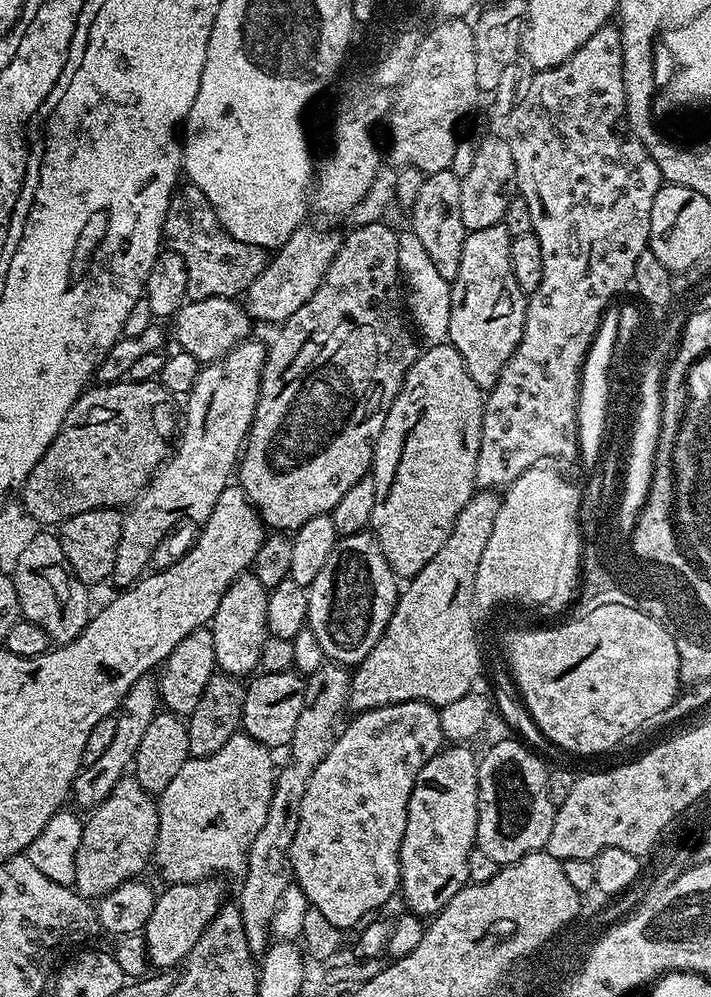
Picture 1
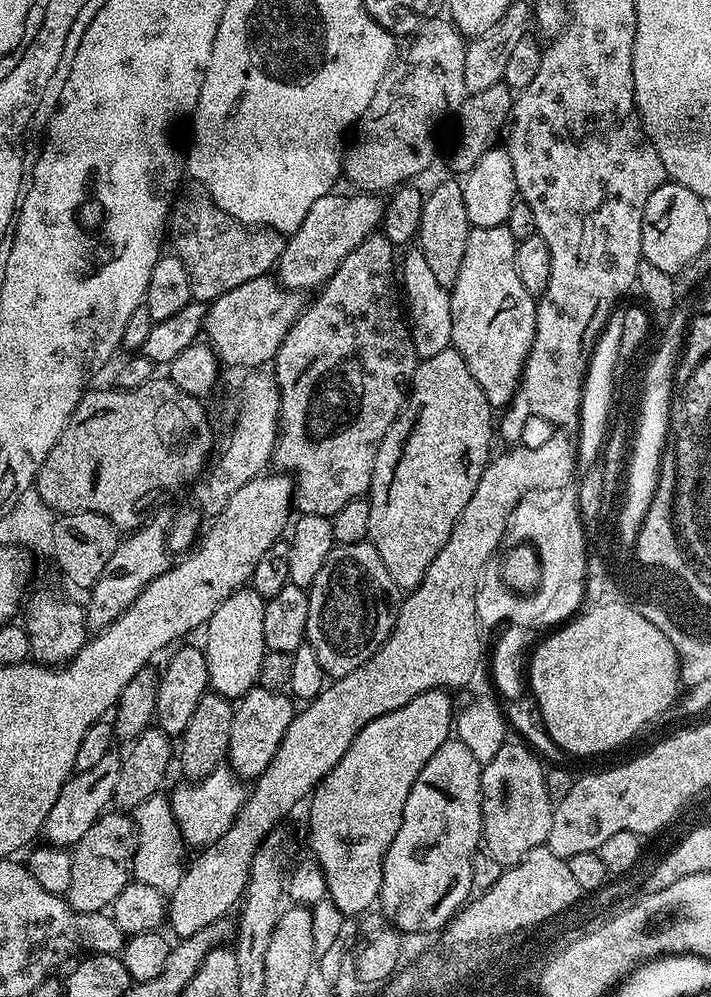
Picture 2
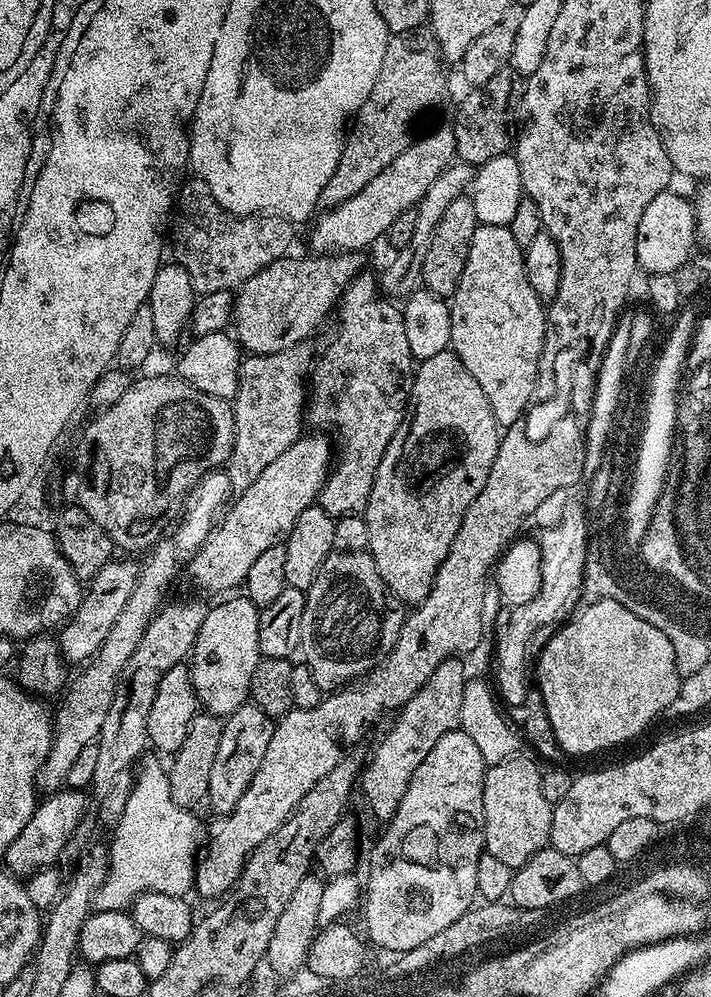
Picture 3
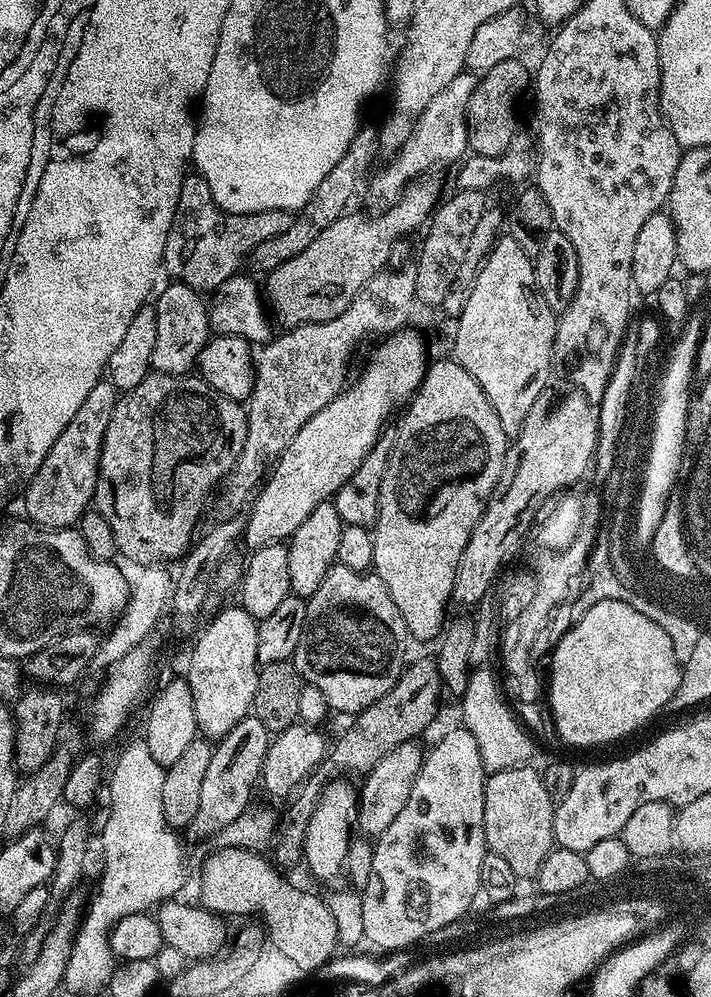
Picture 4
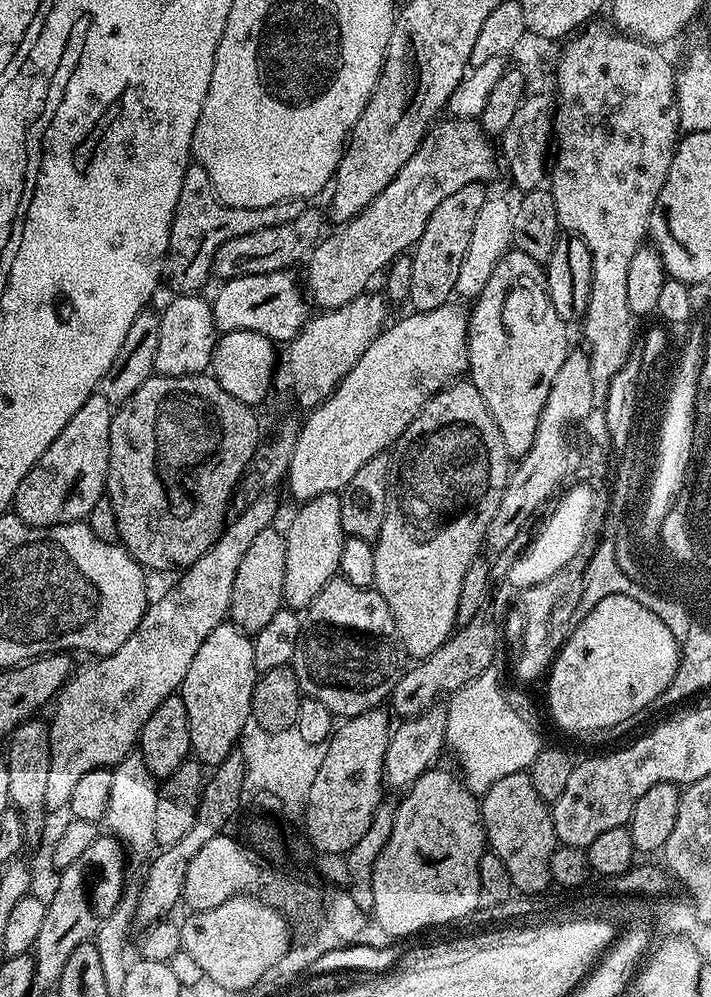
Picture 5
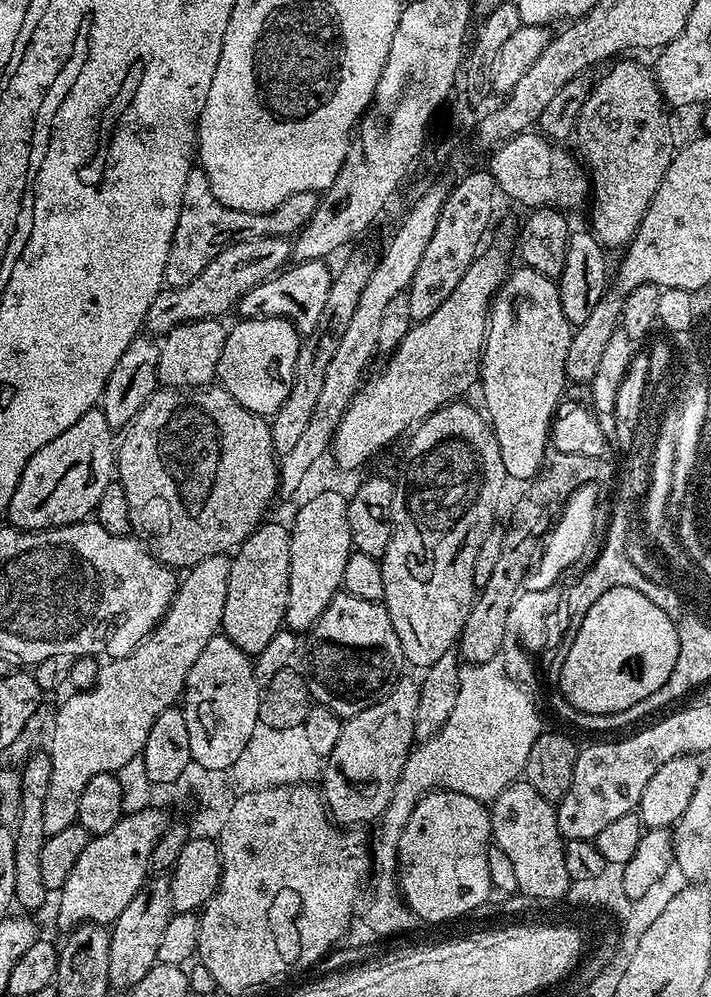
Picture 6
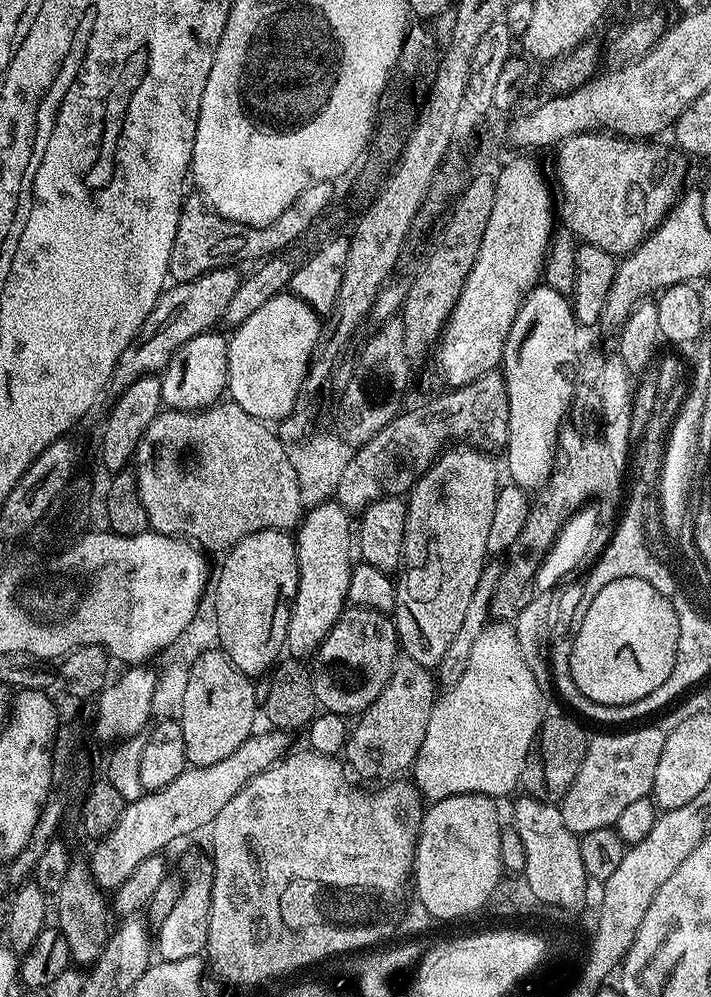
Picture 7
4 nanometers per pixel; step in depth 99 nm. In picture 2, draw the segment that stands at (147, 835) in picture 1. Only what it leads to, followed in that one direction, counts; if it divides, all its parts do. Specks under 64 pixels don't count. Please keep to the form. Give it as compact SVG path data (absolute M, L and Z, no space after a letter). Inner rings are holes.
M116 810L109 811L96 820L94 826L90 826L90 830L86 830L86 834L82 834L82 838L71 849L72 872L70 890L66 894L66 899L68 905L75 912L104 912L111 909L114 898L118 898L118 894L122 894L124 887L130 883L130 877L132 876L132 850L134 847L134 824L129 817L127 820L124 816L127 815L121 814Z

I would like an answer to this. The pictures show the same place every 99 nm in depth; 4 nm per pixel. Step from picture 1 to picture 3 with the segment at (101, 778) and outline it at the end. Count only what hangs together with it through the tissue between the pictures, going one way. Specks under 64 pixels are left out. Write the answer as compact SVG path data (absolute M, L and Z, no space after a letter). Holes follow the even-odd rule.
M63 787L59 792L45 795L39 801L26 826L22 826L22 834L10 842L6 854L2 857L2 864L7 871L17 878L27 878L43 868L51 868L60 859L63 847L74 834L79 820L89 811L90 800L81 789Z

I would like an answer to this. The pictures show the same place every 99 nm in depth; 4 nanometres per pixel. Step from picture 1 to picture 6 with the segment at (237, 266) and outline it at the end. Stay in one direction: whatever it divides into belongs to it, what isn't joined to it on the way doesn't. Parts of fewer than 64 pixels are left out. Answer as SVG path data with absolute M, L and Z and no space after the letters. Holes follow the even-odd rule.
M193 166L190 174L186 174L186 187L182 190L182 210L178 214L178 226L174 230L170 254L166 258L165 285L169 288L181 288L186 286L186 282L194 282L194 278L198 278L198 274L206 270L208 263L233 238L253 240L263 236L295 237L297 232L304 229L306 222L314 218L314 210L318 210L320 198L321 193L302 190L302 194L290 194L286 202L269 212L239 212L220 204L203 168Z

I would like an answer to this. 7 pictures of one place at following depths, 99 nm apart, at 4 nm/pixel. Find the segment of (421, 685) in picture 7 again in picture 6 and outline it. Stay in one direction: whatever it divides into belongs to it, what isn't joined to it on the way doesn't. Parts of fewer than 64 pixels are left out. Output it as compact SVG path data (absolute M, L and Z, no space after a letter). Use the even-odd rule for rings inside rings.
M401 677L374 706L343 721L337 745L323 761L318 777L325 809L337 825L356 826L352 824L379 821L386 806L390 806L394 786L398 786L402 766L406 766L406 758L416 740L414 718L418 718L419 693L415 679Z

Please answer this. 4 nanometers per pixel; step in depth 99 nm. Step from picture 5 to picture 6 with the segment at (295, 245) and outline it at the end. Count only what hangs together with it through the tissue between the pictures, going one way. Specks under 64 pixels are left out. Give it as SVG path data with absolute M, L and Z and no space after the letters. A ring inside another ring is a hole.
M263 236L253 240L237 239L235 242L229 243L221 248L220 253L208 263L206 270L202 270L202 274L198 274L198 278L194 278L194 282L186 282L186 286L181 288L165 287L158 293L150 310L144 316L147 331L153 337L160 338L165 332L174 330L179 324L188 324L191 320L215 320L223 317L223 312L228 312L231 308L233 311L239 305L240 299L250 290L254 290L254 286L258 286L262 281L276 275L292 260L292 246L293 241L282 236Z

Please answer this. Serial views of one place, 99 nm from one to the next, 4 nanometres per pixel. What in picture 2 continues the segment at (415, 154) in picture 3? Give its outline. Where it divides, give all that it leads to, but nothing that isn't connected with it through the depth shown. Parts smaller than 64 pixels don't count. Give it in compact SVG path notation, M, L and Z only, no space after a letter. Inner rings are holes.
M329 194L318 198L318 202L310 206L310 214L302 218L302 226L298 226L298 230L285 239L278 265L278 279L284 287L293 290L319 289L332 277L334 270L342 266L342 258L346 258L350 250L357 248L381 227L385 205L379 195L336 195Z

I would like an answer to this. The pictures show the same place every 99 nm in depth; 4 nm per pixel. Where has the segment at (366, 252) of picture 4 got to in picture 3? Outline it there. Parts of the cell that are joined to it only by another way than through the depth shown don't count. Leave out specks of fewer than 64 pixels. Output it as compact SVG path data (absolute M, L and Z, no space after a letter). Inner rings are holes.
M342 252L339 254L307 254L299 260L296 254L289 254L270 262L254 278L250 278L245 284L240 285L234 296L232 305L232 324L235 339L241 349L251 355L276 354L278 351L294 347L296 344L305 343L307 337L327 318L333 315L334 309L340 303L340 295L344 288L362 271L360 265L361 253Z

